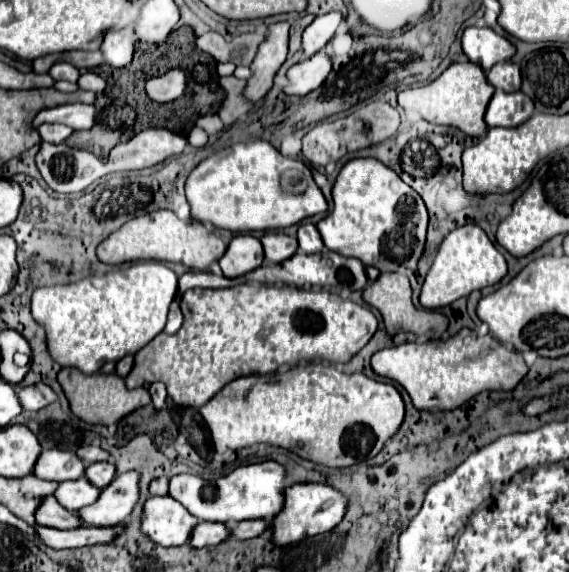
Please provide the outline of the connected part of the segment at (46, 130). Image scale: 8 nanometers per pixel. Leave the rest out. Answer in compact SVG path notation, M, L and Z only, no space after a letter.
M42 124L38 128L40 136L44 142L50 142L50 144L60 144L64 142L74 130L70 126L64 126L64 124Z

